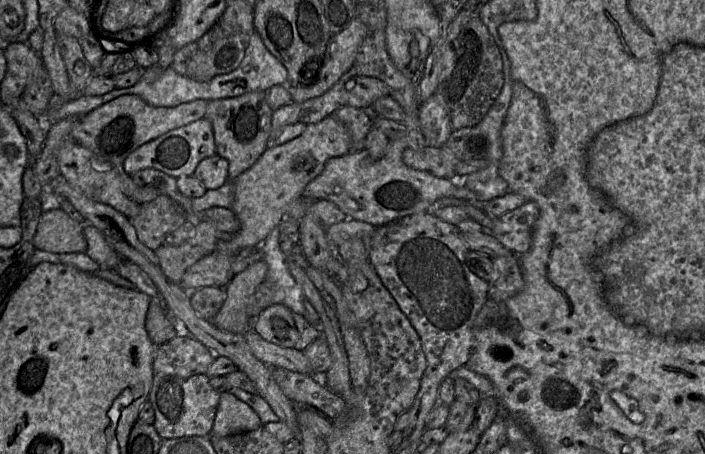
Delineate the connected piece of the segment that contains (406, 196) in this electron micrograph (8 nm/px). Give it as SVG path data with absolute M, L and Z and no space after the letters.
M419 112L405 113L401 123L406 127L405 135L391 140L383 157L374 160L368 150L363 148L356 154L348 153L329 159L323 171L306 185L304 197L308 200L329 200L348 218L380 227L408 215L430 211L438 199L453 196L458 184L427 171L415 170L403 161L402 155L406 149L418 150L426 145Z

